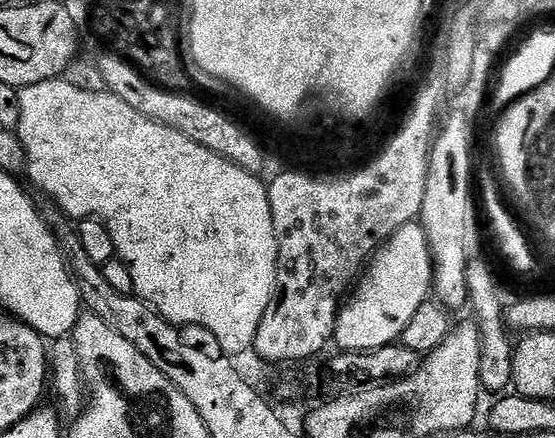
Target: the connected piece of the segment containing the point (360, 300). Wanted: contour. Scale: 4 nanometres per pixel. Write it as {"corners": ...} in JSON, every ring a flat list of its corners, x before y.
{"corners":[[415,221,404,225,374,252,360,282,353,288,352,294,345,300,342,310,338,312,333,342,339,343,342,346,339,348,343,352,375,351,390,343,399,342,404,329,408,329,412,317,416,317,416,309,420,309,420,305,424,305,431,298,433,281,434,257,430,238,426,236,421,222]]}

